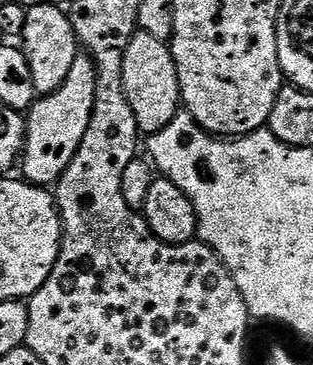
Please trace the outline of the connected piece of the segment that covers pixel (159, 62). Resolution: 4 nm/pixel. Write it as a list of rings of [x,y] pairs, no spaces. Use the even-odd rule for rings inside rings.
[[[137,31],[130,46],[126,46],[122,78],[126,86],[126,98],[130,98],[130,106],[141,133],[151,134],[170,126],[182,108],[178,70],[174,66],[171,47],[165,41],[154,38],[154,34]]]

